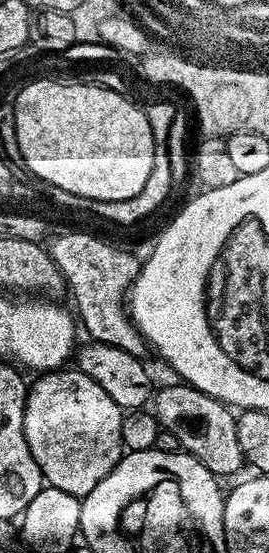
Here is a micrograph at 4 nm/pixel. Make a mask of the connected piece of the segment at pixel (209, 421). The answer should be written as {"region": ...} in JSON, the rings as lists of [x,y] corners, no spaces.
{"region":[[[186,383],[174,384],[165,386],[160,393],[158,390],[153,397],[153,412],[160,430],[177,435],[180,450],[192,453],[220,479],[231,477],[239,468],[244,468],[241,443],[237,443],[236,414],[222,401],[205,395],[205,391],[197,391]]]}

